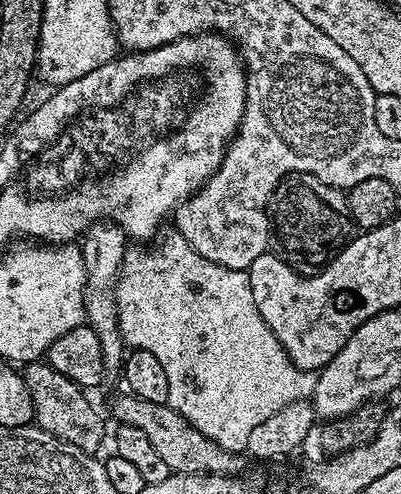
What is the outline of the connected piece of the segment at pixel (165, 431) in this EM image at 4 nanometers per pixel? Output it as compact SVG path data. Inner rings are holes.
M123 391L112 401L112 413L117 417L120 425L138 427L150 439L154 451L166 463L169 471L174 473L223 473L225 475L240 475L245 471L245 458L239 457L239 452L233 451L229 446L214 443L198 427L194 427L178 411L162 403L150 403L150 399L142 399L131 391Z

